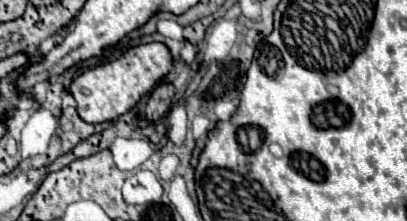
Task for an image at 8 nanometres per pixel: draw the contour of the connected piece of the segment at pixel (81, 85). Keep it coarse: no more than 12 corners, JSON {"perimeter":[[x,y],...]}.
{"perimeter":[[161,42],[77,76],[69,92],[93,124],[129,112],[165,78]]}

